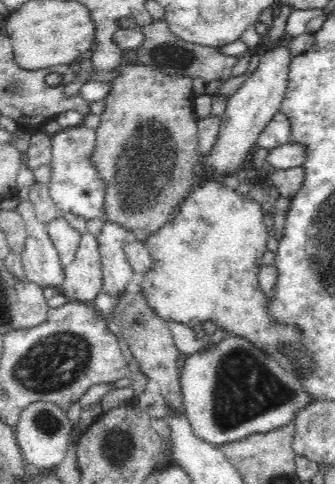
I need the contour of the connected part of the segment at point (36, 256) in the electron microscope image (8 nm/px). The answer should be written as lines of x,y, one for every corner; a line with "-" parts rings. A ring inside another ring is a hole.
22,201
16,212
23,218
27,232
26,246
20,254
27,281
41,288
59,288
64,282
65,272
59,261
59,252
47,235
46,226
36,218
30,201

